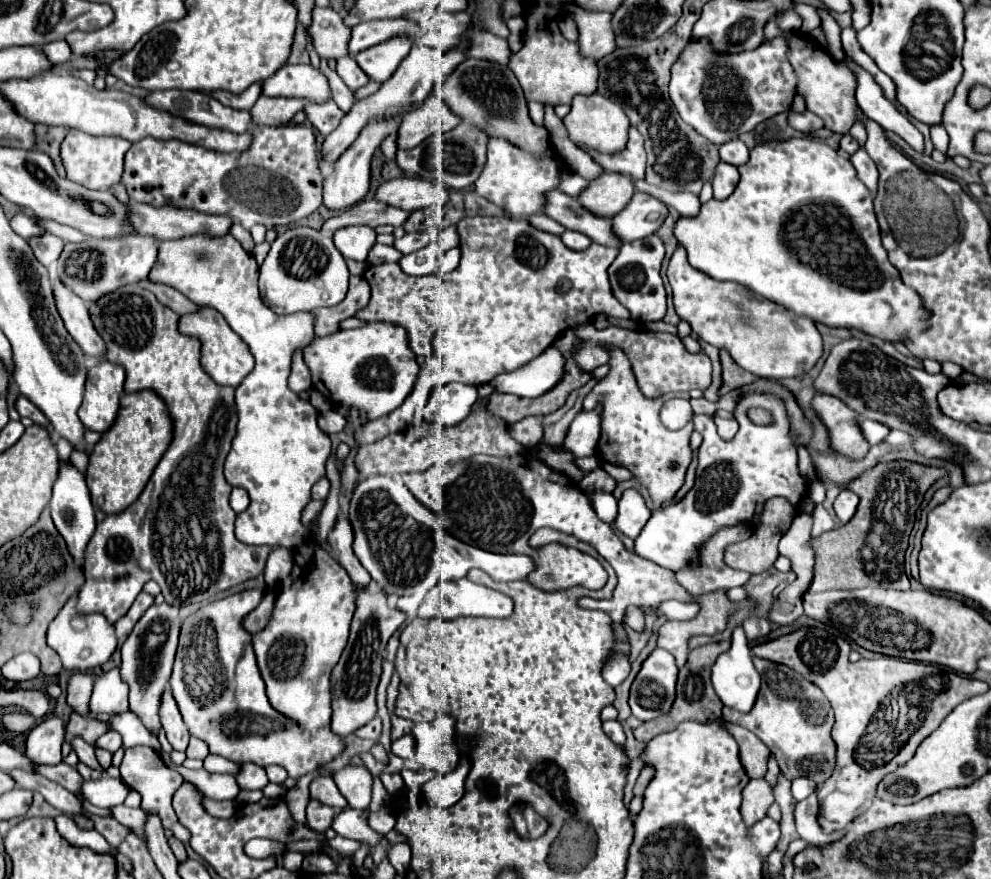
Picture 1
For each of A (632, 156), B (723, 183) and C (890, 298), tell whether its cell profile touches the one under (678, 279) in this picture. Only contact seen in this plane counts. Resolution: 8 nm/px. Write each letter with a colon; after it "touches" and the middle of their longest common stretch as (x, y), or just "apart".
A: apart
B: apart
C: touches (744, 286)

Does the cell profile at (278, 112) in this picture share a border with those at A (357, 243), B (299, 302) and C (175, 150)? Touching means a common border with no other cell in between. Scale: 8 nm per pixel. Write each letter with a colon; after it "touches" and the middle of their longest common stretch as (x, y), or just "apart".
A: apart
B: apart
C: touches (271, 126)

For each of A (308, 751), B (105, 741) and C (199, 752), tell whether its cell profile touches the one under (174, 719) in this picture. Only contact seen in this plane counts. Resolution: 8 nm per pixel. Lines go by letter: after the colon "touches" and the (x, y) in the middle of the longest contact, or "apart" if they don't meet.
A: touches (179, 710)
B: apart
C: touches (187, 744)

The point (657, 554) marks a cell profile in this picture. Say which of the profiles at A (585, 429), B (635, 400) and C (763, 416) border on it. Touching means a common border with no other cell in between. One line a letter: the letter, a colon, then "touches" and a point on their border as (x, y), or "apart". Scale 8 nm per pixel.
A: apart
B: touches (663, 504)
C: touches (764, 410)

